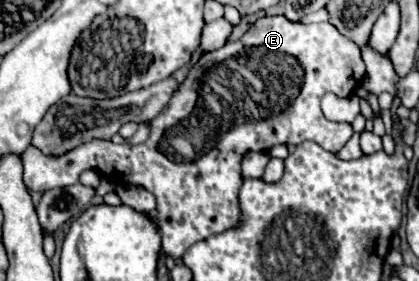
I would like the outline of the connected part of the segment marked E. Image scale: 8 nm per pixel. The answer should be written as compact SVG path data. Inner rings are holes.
M286 17L258 19L252 29L238 41L230 41L224 49L204 55L188 75L188 81L174 93L168 109L150 121L150 137L140 145L90 141L76 149L54 157L44 155L36 147L28 147L20 159L24 165L24 185L30 191L44 193L54 187L68 187L78 183L78 177L86 169L94 169L110 181L144 187L156 197L158 225L162 233L162 247L166 255L180 259L182 253L196 241L208 239L214 233L234 229L242 221L238 191L242 185L240 161L248 151L268 151L274 145L300 145L302 141L314 141L330 153L340 151L352 137L352 125L328 121L320 109L324 93L332 91L338 97L350 97L364 79L364 61L360 49L340 35L330 23L302 25L292 23Z

